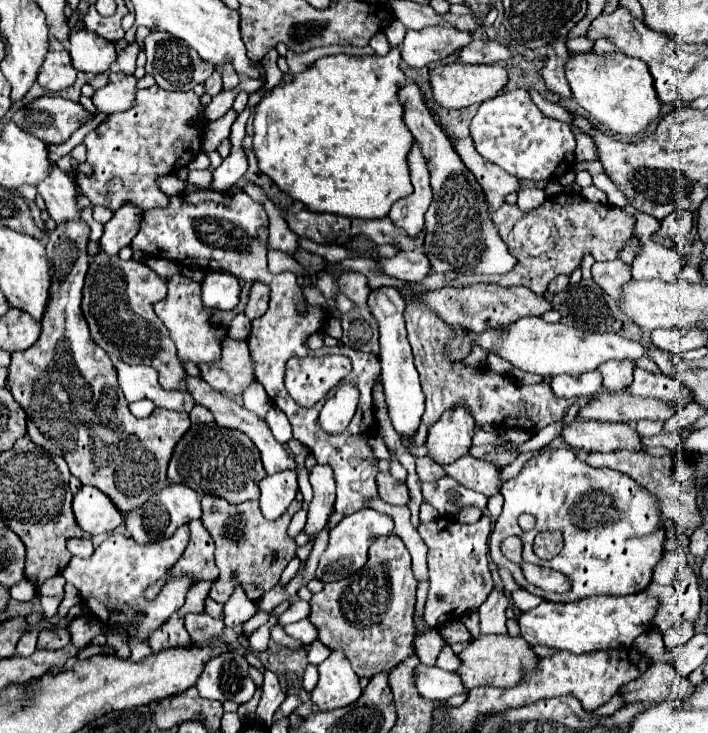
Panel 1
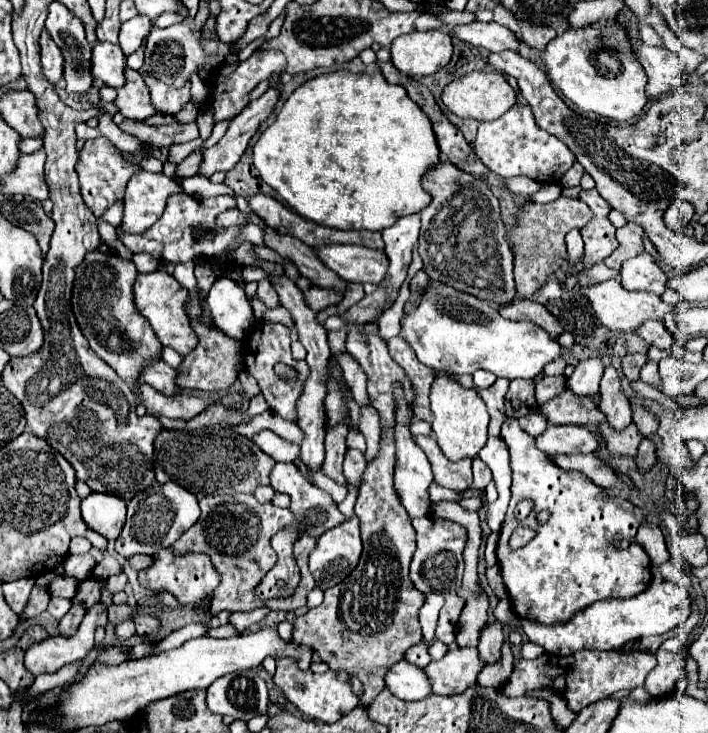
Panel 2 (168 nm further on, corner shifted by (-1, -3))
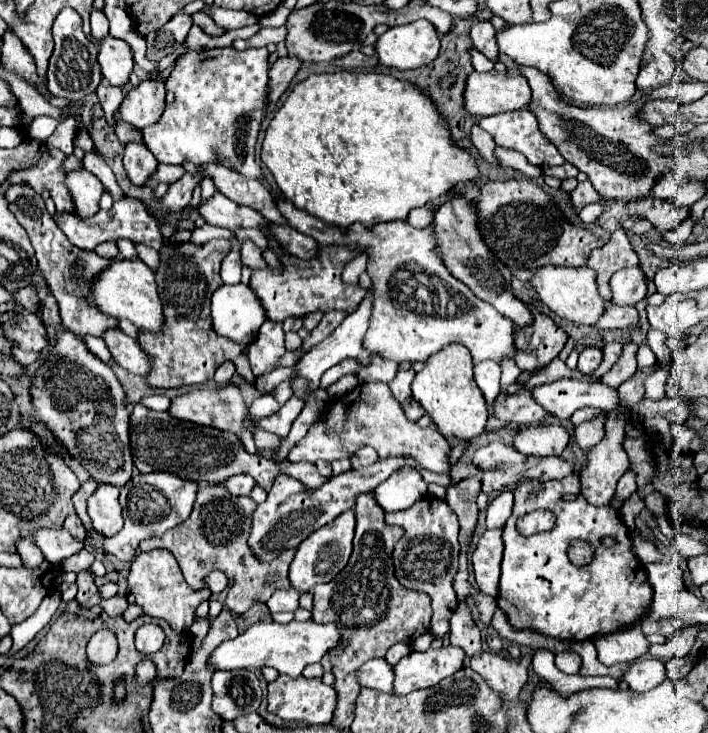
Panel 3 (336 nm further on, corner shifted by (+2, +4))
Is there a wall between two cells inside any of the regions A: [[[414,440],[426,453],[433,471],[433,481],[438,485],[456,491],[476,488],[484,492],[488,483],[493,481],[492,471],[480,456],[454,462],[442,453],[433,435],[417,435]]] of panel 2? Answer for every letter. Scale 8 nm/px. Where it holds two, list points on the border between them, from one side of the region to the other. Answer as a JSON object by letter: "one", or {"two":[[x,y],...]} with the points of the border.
{"A":{"two":[[471,458],[470,468],[472,471],[473,487]]}}

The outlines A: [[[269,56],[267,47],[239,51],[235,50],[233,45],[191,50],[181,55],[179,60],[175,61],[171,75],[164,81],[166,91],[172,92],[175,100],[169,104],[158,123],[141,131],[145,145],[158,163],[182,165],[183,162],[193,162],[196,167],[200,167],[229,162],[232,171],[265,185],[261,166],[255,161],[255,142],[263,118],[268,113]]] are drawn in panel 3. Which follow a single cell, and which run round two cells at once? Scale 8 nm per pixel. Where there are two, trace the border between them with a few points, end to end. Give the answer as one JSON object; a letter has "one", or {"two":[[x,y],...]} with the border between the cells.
{"A":"one"}

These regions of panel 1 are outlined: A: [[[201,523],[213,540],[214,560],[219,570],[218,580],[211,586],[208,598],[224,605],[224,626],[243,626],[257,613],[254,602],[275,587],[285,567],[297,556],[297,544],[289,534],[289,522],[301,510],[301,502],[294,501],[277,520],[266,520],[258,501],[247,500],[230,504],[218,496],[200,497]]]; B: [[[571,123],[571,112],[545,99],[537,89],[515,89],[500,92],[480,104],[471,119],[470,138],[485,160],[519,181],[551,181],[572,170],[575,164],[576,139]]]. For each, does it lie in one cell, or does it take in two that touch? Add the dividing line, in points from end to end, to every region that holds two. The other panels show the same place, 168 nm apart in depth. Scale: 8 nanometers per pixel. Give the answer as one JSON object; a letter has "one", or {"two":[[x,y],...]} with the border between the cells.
{"A":{"two":[[253,602],[246,596],[238,584],[224,604]]},"B":{"two":[[527,89],[526,92],[530,99],[544,113],[570,124]]}}

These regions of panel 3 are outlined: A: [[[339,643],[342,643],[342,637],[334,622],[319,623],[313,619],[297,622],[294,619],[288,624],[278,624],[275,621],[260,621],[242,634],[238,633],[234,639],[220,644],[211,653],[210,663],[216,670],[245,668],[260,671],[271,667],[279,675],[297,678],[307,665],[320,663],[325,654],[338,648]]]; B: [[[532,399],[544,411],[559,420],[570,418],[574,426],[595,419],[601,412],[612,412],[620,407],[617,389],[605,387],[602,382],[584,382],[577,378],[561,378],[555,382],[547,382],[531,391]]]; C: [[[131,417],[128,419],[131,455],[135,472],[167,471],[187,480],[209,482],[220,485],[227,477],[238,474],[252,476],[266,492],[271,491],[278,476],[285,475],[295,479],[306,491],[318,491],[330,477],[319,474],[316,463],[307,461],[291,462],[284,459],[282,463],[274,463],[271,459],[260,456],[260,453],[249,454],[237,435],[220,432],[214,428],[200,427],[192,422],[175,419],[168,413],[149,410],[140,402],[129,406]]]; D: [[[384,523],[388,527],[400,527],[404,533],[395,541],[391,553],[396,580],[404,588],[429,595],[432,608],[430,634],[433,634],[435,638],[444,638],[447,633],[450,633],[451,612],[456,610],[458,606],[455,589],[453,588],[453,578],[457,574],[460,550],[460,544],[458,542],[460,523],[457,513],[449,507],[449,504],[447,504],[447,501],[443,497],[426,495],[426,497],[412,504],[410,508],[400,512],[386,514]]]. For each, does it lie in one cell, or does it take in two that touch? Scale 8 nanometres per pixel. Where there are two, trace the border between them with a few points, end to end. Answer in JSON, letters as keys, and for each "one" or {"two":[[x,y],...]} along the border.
{"A":"one","B":{"two":[[602,411],[597,407],[584,405],[577,409],[570,418]]},"C":"one","D":"one"}

